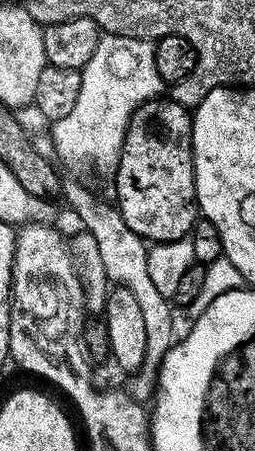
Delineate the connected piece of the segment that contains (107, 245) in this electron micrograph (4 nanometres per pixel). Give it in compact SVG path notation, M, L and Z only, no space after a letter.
M64 175L60 179L60 197L69 204L82 226L91 235L95 245L95 254L101 262L106 276L113 284L120 284L133 292L137 304L141 307L141 316L145 323L145 359L142 368L136 371L126 383L126 390L137 402L146 403L156 393L160 364L175 342L175 328L173 326L172 305L168 297L158 292L148 270L148 245L143 238L137 236L120 215L118 207L110 201L103 202L79 180L73 176Z

